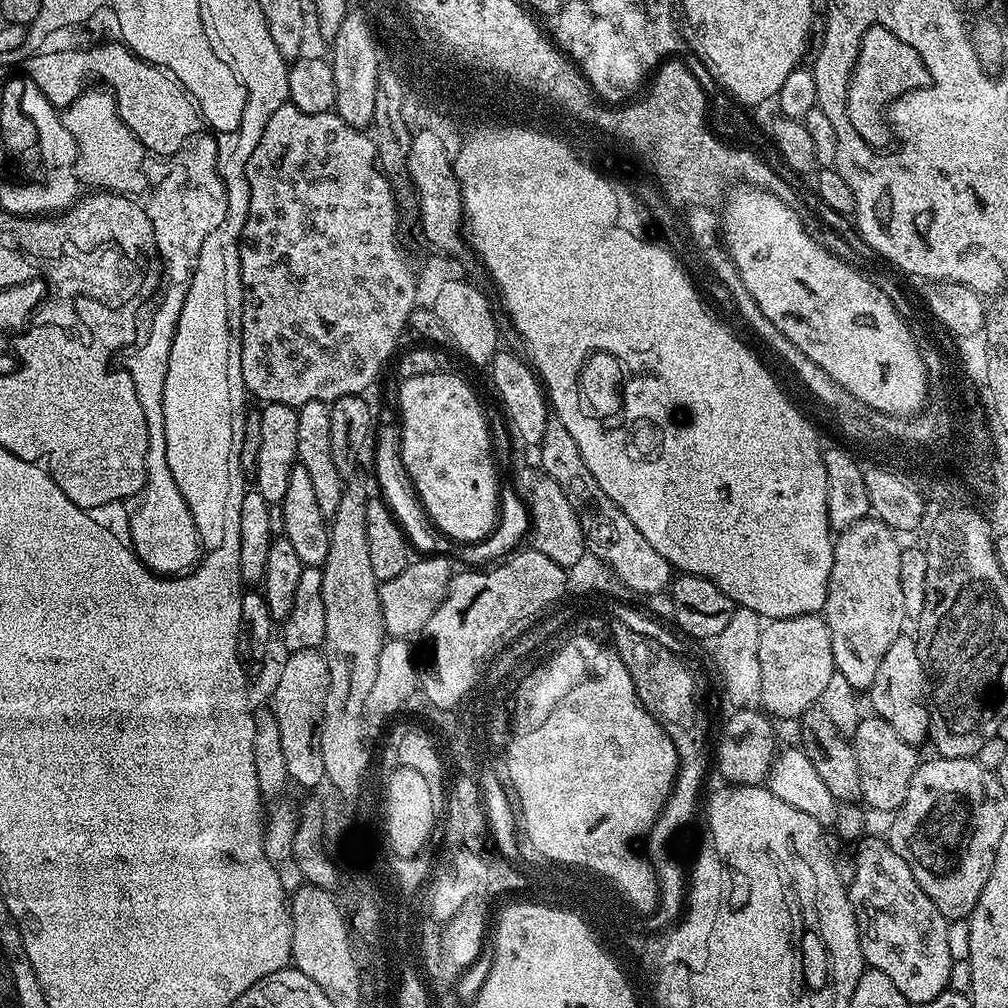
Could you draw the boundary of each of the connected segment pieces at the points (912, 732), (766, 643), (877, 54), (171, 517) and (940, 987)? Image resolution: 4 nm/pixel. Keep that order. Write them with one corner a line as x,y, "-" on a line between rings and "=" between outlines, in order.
901,634
897,640
890,642
890,650
886,650
882,662
878,665
878,674
874,674
870,695
871,711
890,722
890,726
894,726
894,731
901,736
902,742
920,746
923,740
925,743
929,739
926,677
915,639
911,635
=
823,615
791,616
781,620
768,620
762,630
762,638
758,638
758,667
762,673
762,690
760,691
760,704
769,717
798,718
807,708
813,708
821,703
826,682
837,675
830,630
=
875,24
868,27
866,34
863,35
859,46
859,54
855,66
852,69
852,76
847,90
847,116
852,124
856,134
867,144
877,151
889,149
894,142
891,125
883,116
884,109
899,96
904,96
914,89
927,88
932,82
932,75
929,74
928,64
921,55
918,54
915,45
903,42
896,34
885,27
=
136,344
128,355
126,371
134,382
134,390
138,394
138,402
142,402
142,414
146,414
146,430
148,445
146,446
146,482
140,495
127,501
128,536
132,539
132,548
141,560
145,569
165,577
172,578
177,574
188,574
199,565
202,559
202,541
200,531
192,517
186,498
182,498
182,490
178,490
178,482
174,482
174,474
170,474
170,462
166,462
166,434
164,433
164,407
162,394
166,390
166,366
170,362
170,346
172,344
=
865,835
855,845
856,865
852,882
847,885
848,898
857,920
860,950
868,968
877,968
902,994
909,1005
923,1006
938,994
949,991
952,980
952,940
948,937
950,922
930,902
918,886
910,866
894,854
887,839
875,840

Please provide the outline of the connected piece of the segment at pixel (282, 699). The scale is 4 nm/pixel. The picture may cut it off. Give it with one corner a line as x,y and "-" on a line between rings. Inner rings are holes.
314,648
288,652
285,657
280,677
276,680
276,689
272,692
270,709
277,718
289,781
304,788
316,788
325,783
319,726
324,717
326,688
330,682
328,663
323,651

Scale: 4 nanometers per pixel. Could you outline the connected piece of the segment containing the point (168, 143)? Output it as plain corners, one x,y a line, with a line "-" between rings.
93,43
92,56
88,56
88,60
84,60
84,56
76,56
76,80
84,80
84,72
92,68
103,83
109,84
107,87
114,93
123,120
144,147
158,150
161,156
170,156
197,135
198,128
192,120
201,119
200,110
173,76
155,64
139,60
124,43
115,43

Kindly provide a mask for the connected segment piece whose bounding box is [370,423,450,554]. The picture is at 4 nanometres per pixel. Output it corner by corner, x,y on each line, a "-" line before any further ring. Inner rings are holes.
395,423
384,424
375,429
374,443
370,448
370,456
372,452
372,468
376,471
376,484
380,487
379,495
382,497
385,504
387,504
393,516
396,517
396,522
399,524
400,529
408,536
408,541
411,542
413,549
420,554
444,554
449,550
450,545
449,537
441,534
428,519
428,514
424,510
423,504
420,502
419,496
416,495
416,487
412,485
412,479
408,477
406,466
402,462
402,450
400,449
400,428

